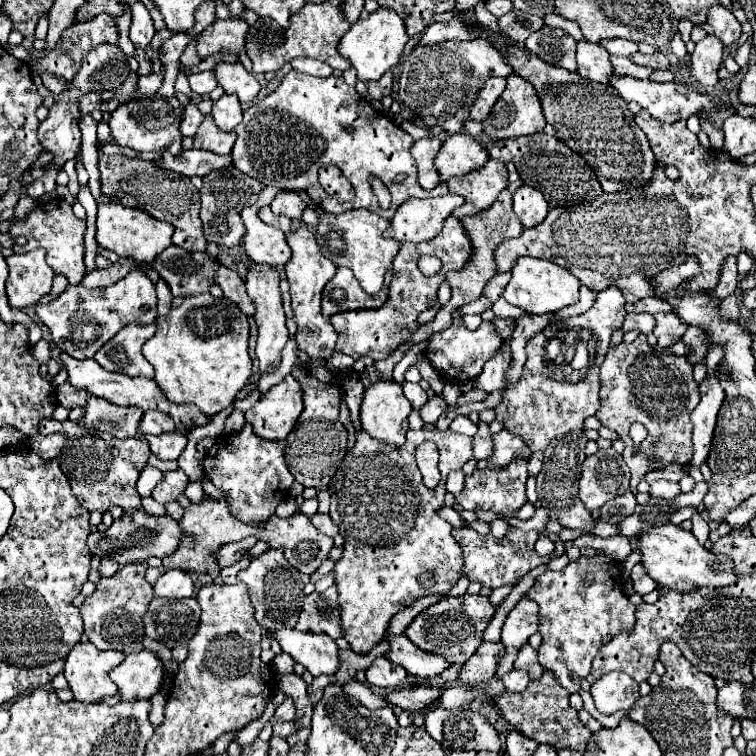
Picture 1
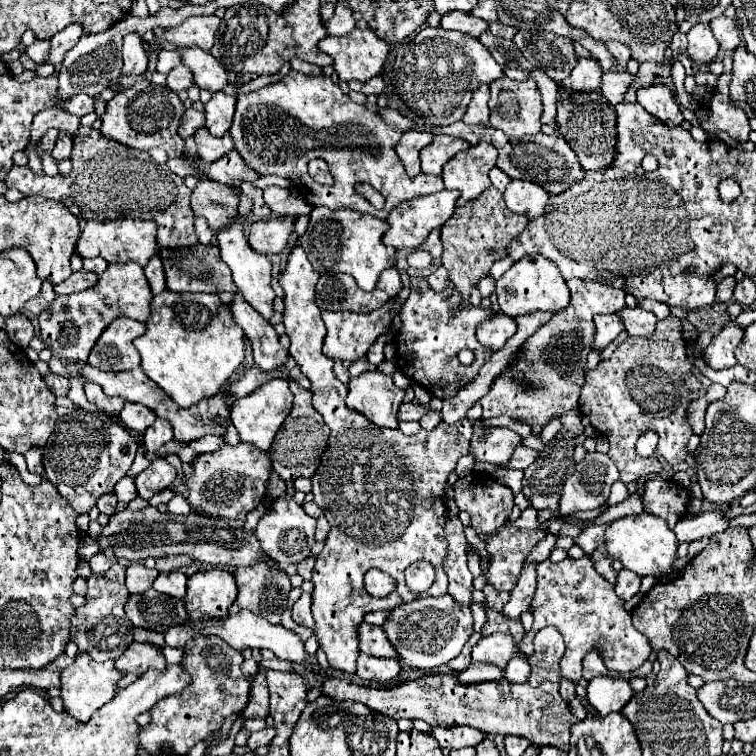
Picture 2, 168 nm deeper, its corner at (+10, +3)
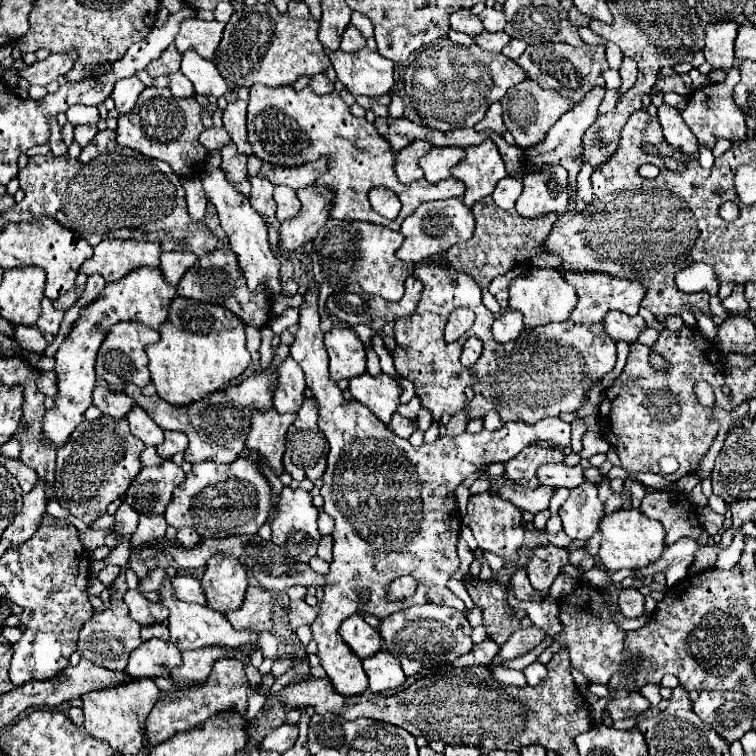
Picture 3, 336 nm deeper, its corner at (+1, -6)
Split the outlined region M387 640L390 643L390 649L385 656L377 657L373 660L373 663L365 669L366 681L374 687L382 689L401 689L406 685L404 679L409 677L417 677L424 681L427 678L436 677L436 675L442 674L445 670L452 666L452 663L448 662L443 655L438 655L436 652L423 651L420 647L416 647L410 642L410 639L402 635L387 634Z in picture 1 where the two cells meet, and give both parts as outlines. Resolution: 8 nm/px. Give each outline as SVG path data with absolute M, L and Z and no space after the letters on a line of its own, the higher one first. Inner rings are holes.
M387 634L390 649L385 654L392 663L403 667L408 677L417 677L424 681L436 677L452 666L443 655L436 652L423 651L402 635Z
M386 656L377 657L365 671L366 681L382 689L401 689L406 685L404 679L409 679L407 671L392 663Z

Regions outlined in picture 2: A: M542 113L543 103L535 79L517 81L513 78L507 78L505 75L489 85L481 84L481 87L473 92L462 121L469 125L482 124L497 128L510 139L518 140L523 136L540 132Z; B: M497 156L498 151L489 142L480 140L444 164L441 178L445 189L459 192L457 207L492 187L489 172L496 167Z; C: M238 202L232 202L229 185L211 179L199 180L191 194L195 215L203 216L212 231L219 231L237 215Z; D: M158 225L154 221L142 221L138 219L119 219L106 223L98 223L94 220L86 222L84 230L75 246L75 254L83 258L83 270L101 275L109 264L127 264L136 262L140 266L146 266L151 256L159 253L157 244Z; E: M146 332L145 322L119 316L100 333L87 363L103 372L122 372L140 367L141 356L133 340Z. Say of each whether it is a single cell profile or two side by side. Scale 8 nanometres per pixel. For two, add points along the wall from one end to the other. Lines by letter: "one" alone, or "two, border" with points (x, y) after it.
A: two, border (489, 85), (488, 107), (490, 113), (488, 125)
B: one
C: one
D: two, border (84, 259), (99, 256), (108, 265)
E: one

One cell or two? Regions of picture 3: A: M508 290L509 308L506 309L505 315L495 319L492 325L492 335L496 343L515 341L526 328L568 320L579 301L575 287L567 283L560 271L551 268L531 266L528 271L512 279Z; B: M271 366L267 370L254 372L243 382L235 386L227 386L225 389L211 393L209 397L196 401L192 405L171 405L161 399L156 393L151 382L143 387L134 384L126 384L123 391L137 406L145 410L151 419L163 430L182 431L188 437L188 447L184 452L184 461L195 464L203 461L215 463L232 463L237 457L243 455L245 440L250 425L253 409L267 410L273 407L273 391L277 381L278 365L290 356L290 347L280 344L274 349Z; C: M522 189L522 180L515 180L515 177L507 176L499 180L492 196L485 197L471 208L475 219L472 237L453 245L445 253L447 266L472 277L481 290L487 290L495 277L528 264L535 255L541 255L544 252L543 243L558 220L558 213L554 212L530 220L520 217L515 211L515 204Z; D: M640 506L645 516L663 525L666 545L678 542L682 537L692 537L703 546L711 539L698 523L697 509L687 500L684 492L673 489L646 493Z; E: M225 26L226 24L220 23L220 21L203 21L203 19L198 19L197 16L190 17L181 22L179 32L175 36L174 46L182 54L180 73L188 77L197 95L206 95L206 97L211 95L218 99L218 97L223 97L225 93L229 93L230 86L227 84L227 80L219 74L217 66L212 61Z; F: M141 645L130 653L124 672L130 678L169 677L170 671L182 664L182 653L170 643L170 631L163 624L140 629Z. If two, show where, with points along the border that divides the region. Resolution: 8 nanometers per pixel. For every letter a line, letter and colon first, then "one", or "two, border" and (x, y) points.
A: two, border (509, 308), (514, 309), (522, 317), (526, 327)
B: one
C: two, border (492, 196), (492, 200), (500, 208), (514, 208)
D: one
E: two, border (181, 53), (188, 49), (194, 49), (204, 58), (211, 60)
F: two, border (142, 642), (151, 638), (161, 638), (169, 642)

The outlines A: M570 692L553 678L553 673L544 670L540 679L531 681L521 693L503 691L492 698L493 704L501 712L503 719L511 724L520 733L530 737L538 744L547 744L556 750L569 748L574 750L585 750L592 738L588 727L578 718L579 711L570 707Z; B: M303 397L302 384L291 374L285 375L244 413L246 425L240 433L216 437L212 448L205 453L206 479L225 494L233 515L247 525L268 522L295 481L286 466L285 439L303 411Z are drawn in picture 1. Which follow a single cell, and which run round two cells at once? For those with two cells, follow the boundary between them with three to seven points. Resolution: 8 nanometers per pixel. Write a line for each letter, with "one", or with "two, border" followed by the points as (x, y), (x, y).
A: one
B: two, border (246, 422), (257, 434), (264, 438), (284, 440)

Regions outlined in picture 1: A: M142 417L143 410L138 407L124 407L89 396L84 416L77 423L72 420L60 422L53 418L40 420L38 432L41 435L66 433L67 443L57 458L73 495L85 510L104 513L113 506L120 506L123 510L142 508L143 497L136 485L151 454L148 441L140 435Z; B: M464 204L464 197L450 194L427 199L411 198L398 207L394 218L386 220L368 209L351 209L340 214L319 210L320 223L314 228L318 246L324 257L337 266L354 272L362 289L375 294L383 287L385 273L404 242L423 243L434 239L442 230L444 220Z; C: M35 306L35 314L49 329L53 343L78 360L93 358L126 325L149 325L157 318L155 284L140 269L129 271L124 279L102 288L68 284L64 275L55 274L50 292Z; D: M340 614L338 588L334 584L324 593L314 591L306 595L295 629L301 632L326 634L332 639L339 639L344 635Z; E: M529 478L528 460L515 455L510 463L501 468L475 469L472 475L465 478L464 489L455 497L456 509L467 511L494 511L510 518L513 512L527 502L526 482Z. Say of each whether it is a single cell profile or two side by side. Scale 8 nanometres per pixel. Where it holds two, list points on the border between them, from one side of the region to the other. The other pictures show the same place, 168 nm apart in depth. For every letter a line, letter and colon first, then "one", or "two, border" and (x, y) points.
A: two, border (76, 424), (85, 429), (107, 431), (118, 438), (141, 436)
B: two, border (390, 220), (390, 225), (385, 230), (384, 235), (394, 238), (401, 243)
C: two, border (69, 284), (51, 300), (41, 302)
D: one
E: one

